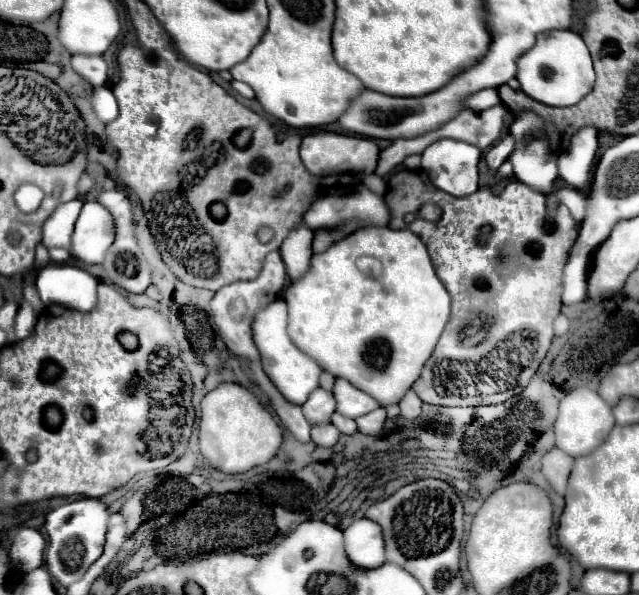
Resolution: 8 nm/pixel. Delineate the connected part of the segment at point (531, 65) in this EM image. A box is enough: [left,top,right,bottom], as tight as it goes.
[517,30,595,106]

